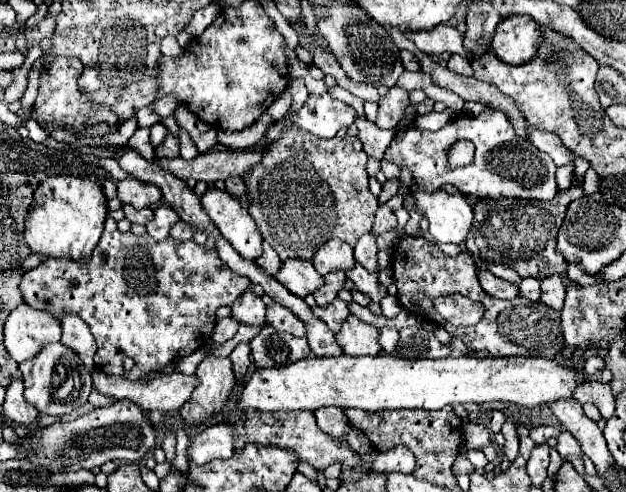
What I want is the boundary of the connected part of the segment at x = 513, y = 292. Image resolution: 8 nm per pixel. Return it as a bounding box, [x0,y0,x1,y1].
[479,269,519,299]

